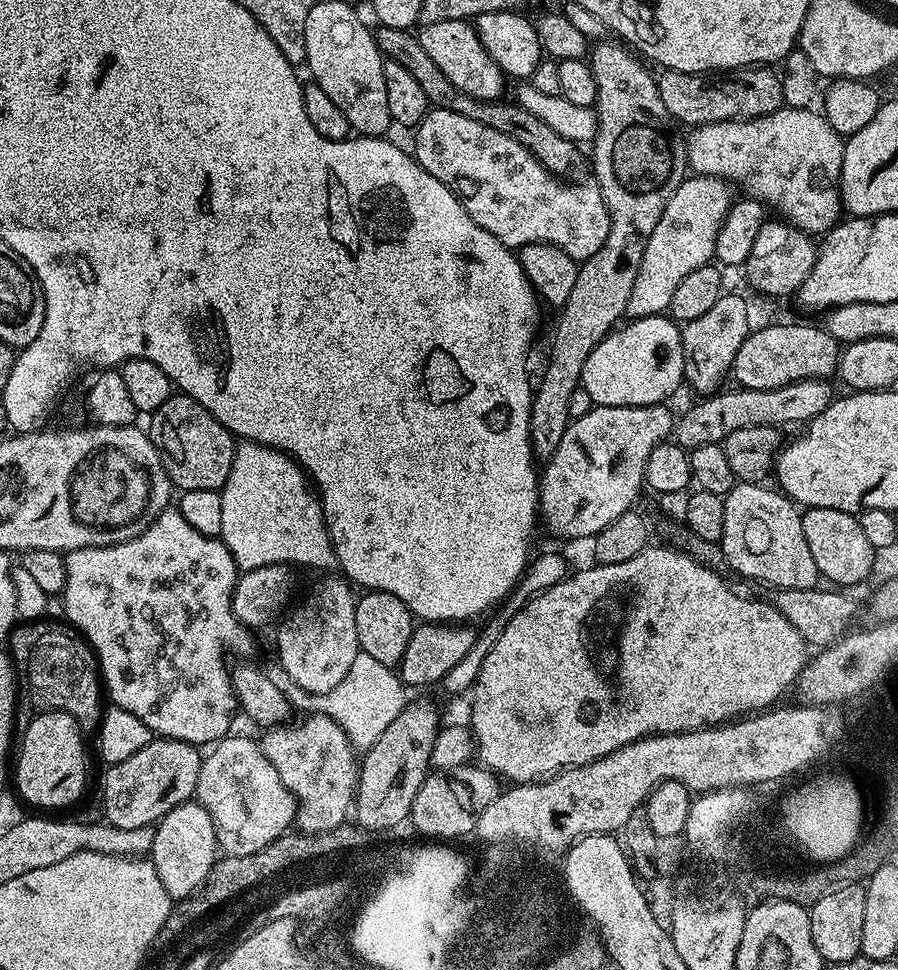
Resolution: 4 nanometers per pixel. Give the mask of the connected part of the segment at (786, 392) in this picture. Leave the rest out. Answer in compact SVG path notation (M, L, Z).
M804 379L798 382L788 383L786 386L775 387L774 390L754 390L753 388L733 388L730 392L725 390L703 397L702 402L686 411L684 416L675 421L673 437L675 443L686 450L697 448L700 445L720 444L730 434L738 429L748 429L750 426L766 425L768 427L779 427L780 424L788 422L807 423L822 410L829 407L834 399L832 388L827 379Z

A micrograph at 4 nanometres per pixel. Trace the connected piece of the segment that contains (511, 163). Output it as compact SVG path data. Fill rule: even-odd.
M433 107L424 115L422 122L416 125L414 135L416 161L460 199L466 214L470 214L470 218L474 218L482 230L494 234L494 238L498 238L498 242L507 248L519 250L524 244L553 244L566 250L566 254L578 262L589 260L598 254L598 250L602 250L610 230L610 218L599 188L583 188L580 184L570 184L574 182L557 178L514 138L473 118L463 117L454 110Z

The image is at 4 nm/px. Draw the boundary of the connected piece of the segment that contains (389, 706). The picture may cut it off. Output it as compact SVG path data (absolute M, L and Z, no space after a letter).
M359 651L345 678L329 693L317 695L315 711L324 713L341 726L352 747L365 752L382 736L382 732L394 722L404 709L406 685L393 669L382 666L370 654Z

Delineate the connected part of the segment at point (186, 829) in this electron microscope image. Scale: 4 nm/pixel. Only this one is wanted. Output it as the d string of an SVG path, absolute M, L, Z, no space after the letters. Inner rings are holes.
M191 800L172 807L157 821L153 832L154 842L148 854L162 886L173 901L189 898L204 883L218 859L219 844L213 819L199 801Z

